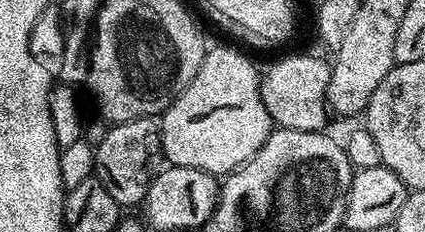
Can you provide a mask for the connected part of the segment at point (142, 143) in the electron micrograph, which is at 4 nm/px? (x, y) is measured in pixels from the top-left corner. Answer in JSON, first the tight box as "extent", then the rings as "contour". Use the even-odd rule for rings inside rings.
{"extent":[94,117,164,207],"contour":[[[138,117],[132,121],[120,121],[108,128],[108,135],[95,146],[94,176],[101,187],[117,199],[120,207],[139,207],[164,161],[159,121],[155,117]]]}

